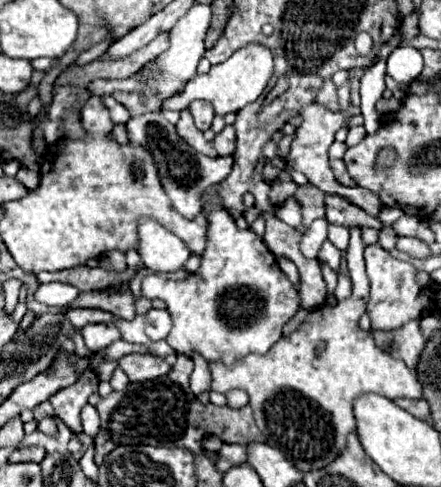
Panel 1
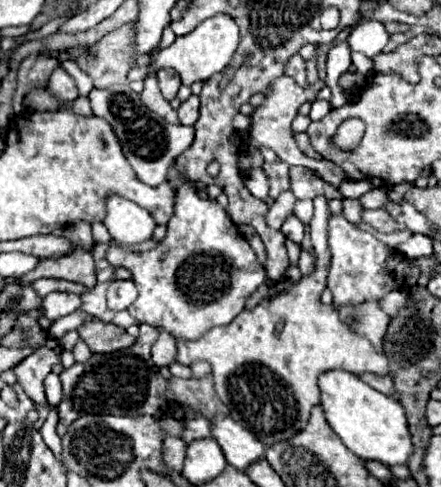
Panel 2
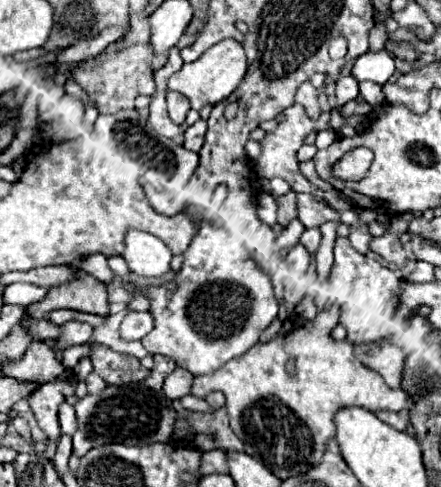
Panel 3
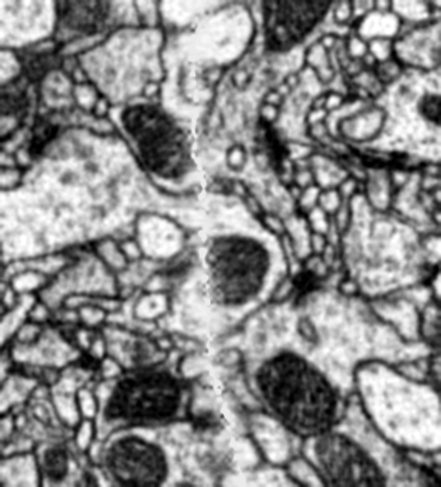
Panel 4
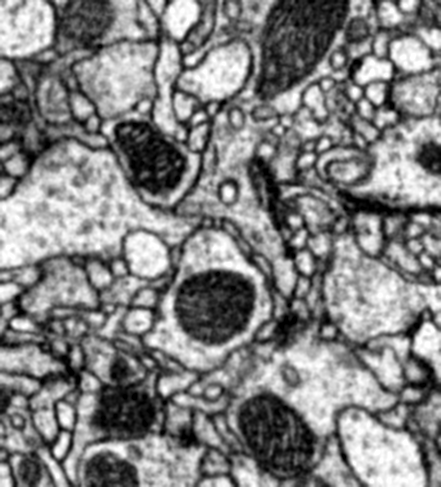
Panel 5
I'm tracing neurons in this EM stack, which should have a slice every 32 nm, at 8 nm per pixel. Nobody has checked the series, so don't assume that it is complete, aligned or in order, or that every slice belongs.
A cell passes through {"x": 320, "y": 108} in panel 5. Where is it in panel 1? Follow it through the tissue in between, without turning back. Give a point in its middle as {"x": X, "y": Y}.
{"x": 328, "y": 97}

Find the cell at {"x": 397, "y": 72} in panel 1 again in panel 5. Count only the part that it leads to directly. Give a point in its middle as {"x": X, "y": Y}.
{"x": 370, "y": 70}

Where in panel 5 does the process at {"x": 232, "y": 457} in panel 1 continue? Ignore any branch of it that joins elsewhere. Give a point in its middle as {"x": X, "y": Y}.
{"x": 215, "y": 463}

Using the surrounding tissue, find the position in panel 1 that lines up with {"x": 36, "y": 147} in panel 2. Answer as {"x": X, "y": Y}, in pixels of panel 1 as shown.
{"x": 71, "y": 178}

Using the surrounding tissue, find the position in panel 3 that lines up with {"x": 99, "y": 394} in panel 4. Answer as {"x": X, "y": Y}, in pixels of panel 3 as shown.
{"x": 82, "y": 410}

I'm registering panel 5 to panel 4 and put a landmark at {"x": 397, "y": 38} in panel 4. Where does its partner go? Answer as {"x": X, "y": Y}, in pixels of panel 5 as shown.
{"x": 394, "y": 84}

